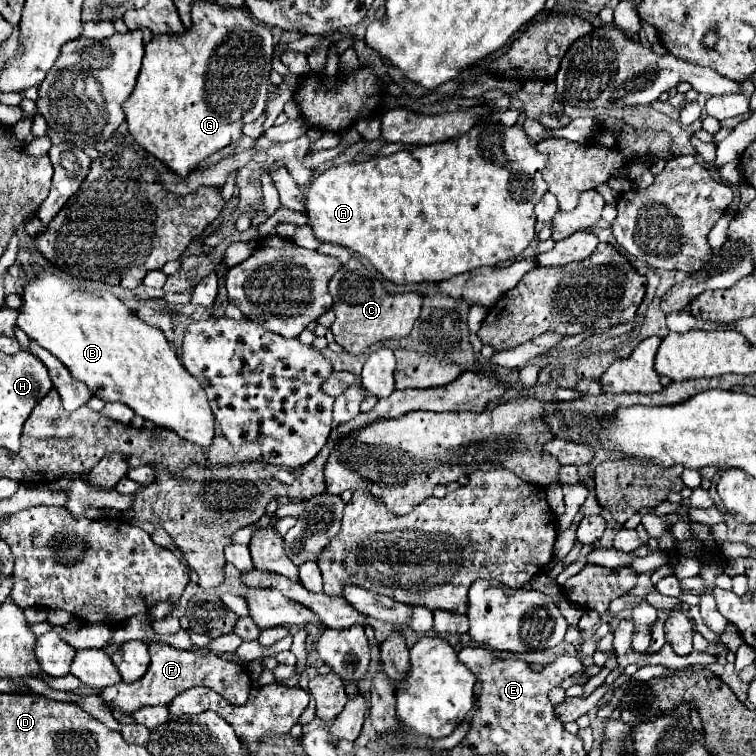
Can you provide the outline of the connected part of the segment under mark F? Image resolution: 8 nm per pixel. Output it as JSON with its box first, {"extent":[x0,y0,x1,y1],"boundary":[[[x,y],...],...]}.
{"extent":[100,643,252,713],"boundary":[[[152,643],[148,645],[150,651],[150,665],[148,671],[142,679],[134,683],[116,683],[110,685],[100,693],[100,697],[110,705],[118,707],[122,713],[132,713],[134,709],[140,709],[140,705],[164,705],[170,703],[178,693],[192,689],[192,687],[208,687],[214,689],[218,695],[222,695],[228,703],[232,705],[242,705],[248,699],[252,679],[246,677],[246,669],[220,659],[216,655],[206,655],[206,657],[196,657],[192,651],[182,651],[172,645],[162,645],[162,643]]]}

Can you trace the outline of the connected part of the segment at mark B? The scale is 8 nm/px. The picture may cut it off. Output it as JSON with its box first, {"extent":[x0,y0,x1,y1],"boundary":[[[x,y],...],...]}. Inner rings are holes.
{"extent":[16,271,214,447],"boundary":[[[38,271],[32,279],[26,281],[22,305],[18,309],[16,325],[38,345],[56,355],[72,373],[74,379],[84,381],[88,389],[102,401],[120,401],[126,403],[136,415],[152,421],[158,427],[176,431],[182,439],[192,441],[200,447],[212,443],[214,437],[214,415],[208,405],[204,389],[198,381],[180,365],[174,349],[168,345],[164,333],[158,327],[148,325],[136,313],[132,313],[116,295],[104,291],[100,295],[86,293],[72,285],[70,281],[50,273]]]}

